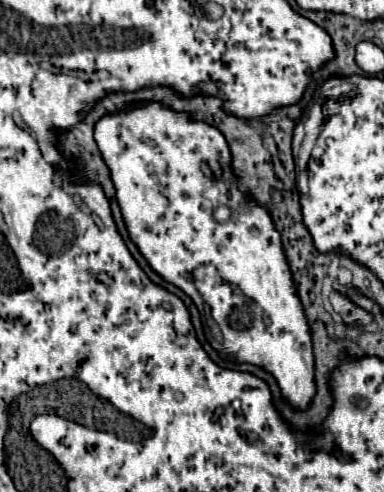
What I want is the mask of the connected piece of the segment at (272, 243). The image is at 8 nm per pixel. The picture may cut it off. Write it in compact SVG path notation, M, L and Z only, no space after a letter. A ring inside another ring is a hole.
M143 103L143 107L135 105L133 111L123 111L119 115L107 115L103 119L97 121L95 125L95 135L97 135L97 145L103 153L103 159L107 163L107 167L111 169L111 179L113 179L113 185L117 189L117 201L119 201L119 207L121 207L121 213L123 213L123 219L127 223L127 229L129 229L129 235L131 239L137 243L139 251L145 255L145 259L149 261L149 265L169 283L177 285L179 289L183 289L193 301L195 305L201 309L203 313L203 319L205 319L205 327L209 331L209 343L223 355L223 357L231 357L235 361L241 361L241 363L253 363L253 365L263 365L267 367L275 379L279 381L281 389L287 391L287 399L293 407L297 409L305 409L309 405L309 401L313 399L315 395L315 383L313 383L313 373L315 373L315 367L313 367L313 353L311 353L311 333L309 333L309 327L307 327L307 319L305 319L305 313L303 313L303 307L301 307L301 301L295 293L295 285L293 285L293 279L291 279L291 271L289 271L289 265L287 265L287 259L285 259L285 253L281 249L281 235L275 231L273 223L271 223L271 217L267 215L267 211L263 207L259 207L253 199L249 199L247 195L241 193L241 189L237 187L235 179L233 179L233 173L231 173L231 151L229 151L229 145L225 141L225 137L215 129L215 127L209 127L207 123L203 121L195 121L191 119L189 113L177 113L173 109L167 109L159 103ZM217 203L223 203L229 207L231 215L227 221L219 223L213 213L215 213L215 207Z

